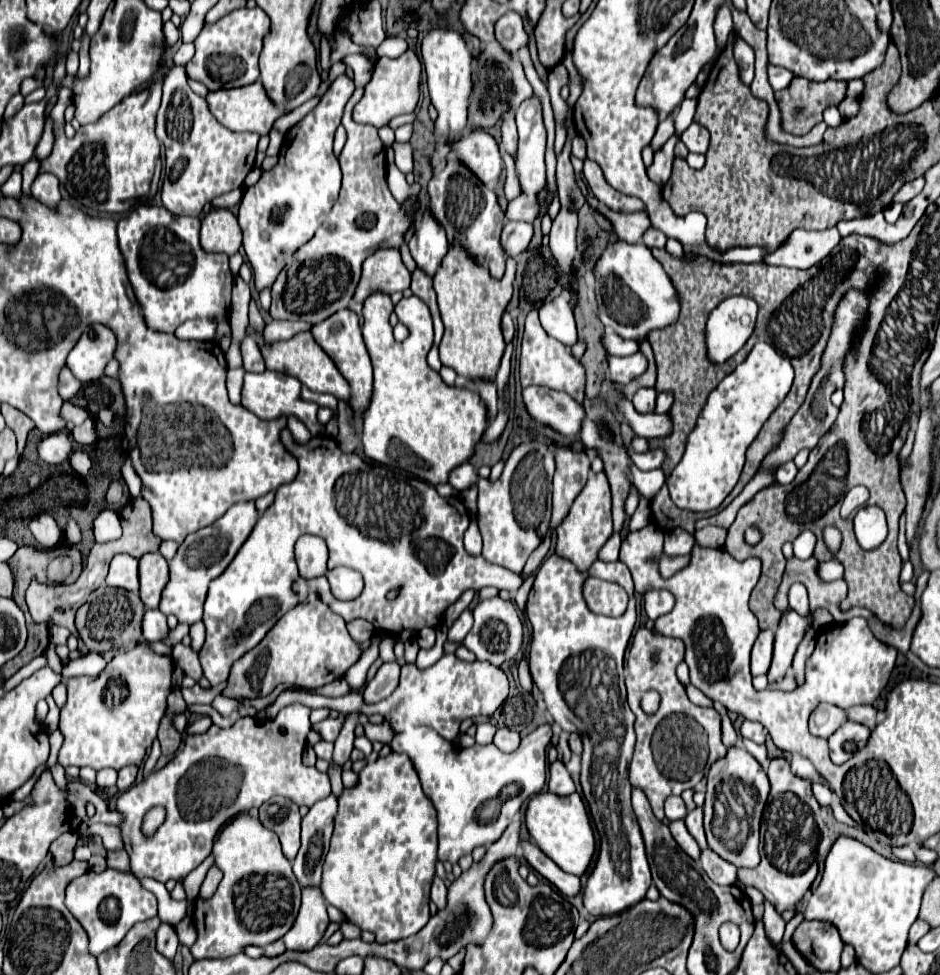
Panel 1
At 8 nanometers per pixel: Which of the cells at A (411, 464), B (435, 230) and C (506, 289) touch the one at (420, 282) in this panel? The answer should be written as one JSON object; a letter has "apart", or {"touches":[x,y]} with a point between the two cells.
{"A":{"touches":[430,314]},"B":{"touches":[424,272]},"C":{"touches":[438,310]}}

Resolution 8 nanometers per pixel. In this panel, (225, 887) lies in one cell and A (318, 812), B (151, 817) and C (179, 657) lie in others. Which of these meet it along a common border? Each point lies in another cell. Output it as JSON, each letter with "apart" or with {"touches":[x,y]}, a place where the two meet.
{"A":{"touches":[295,876]},"B":"apart","C":"apart"}

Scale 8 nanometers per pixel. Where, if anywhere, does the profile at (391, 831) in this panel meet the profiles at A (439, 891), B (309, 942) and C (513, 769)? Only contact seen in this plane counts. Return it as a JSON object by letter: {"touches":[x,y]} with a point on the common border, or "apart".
{"A":{"touches":[430,888]},"B":{"touches":[323,896]},"C":{"touches":[425,795]}}

